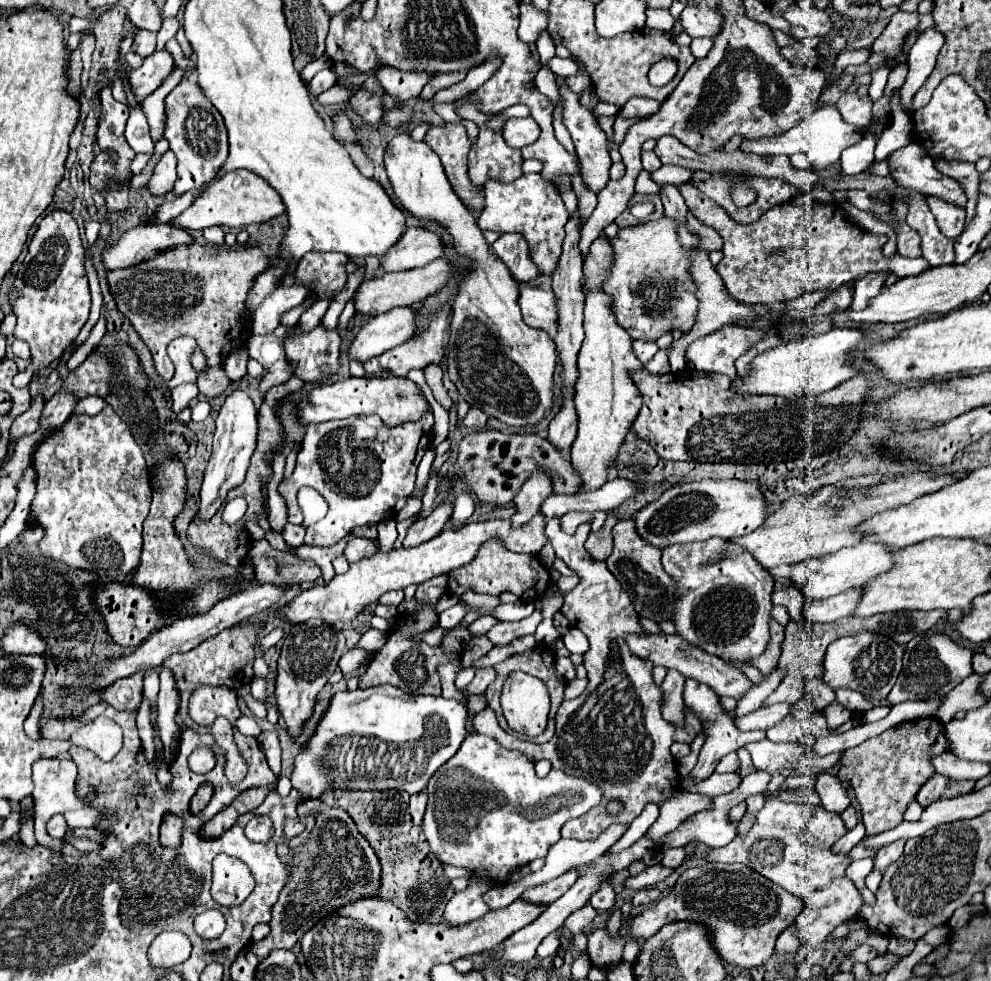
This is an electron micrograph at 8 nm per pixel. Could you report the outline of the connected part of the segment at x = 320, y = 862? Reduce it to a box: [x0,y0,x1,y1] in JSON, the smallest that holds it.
[251,799,381,957]

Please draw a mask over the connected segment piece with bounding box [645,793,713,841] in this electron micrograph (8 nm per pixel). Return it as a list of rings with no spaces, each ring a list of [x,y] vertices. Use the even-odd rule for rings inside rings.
[[[703,793],[673,795],[660,807],[659,817],[657,817],[655,825],[651,825],[651,829],[645,835],[651,841],[659,841],[665,833],[675,831],[679,827],[679,823],[683,823],[687,817],[691,817],[699,811],[707,811],[711,807],[713,807],[711,795],[703,795]]]

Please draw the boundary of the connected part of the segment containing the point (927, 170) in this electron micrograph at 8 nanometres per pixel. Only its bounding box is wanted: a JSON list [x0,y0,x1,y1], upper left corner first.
[887,143,967,207]

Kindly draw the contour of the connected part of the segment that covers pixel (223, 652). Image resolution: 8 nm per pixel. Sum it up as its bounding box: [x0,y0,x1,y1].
[163,627,257,734]

